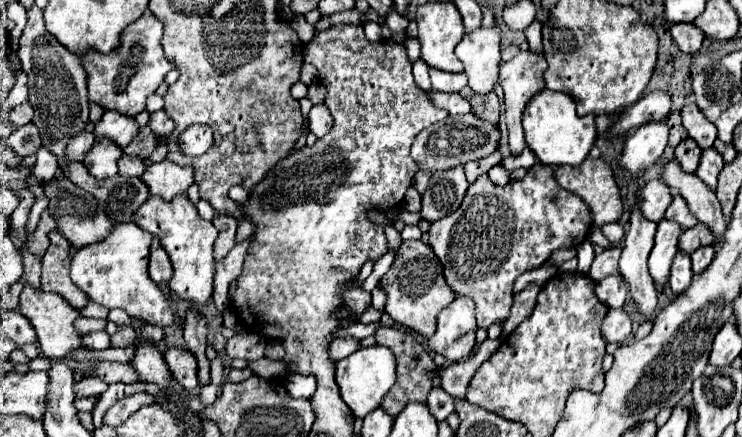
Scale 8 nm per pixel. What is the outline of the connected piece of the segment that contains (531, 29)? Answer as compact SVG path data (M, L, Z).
M535 20L524 31L526 40L529 44L529 50L532 50L533 52L538 52L538 53L543 52L542 33L541 33L542 27L543 25Z

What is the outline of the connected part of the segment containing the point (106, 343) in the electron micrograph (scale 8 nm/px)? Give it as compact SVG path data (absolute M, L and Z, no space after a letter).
M92 332L82 336L82 342L86 344L88 350L106 350L110 348L110 336L108 332Z

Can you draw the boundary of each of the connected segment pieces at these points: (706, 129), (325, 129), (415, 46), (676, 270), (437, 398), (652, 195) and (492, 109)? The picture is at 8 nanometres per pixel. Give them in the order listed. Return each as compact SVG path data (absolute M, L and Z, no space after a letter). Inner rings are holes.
M686 104L682 108L682 126L686 128L688 136L698 142L700 148L710 148L716 140L716 126L706 120L696 104Z
M324 104L312 106L312 110L310 110L310 114L308 114L308 122L310 122L310 132L314 132L318 138L322 138L322 136L328 134L330 128L332 128L330 110L328 110Z
M406 36L406 38L404 38L404 46L406 46L406 50L408 50L408 58L410 58L410 62L414 62L414 60L420 58L420 42L418 42L416 38Z
M684 252L676 254L676 260L672 264L672 272L670 272L670 288L676 296L680 296L690 284L692 284L694 272L692 272L692 264L690 264L690 256Z
M432 388L427 399L427 405L437 421L446 420L450 414L455 413L453 399L441 388Z
M648 180L638 192L638 208L642 216L652 222L660 222L664 218L670 202L670 188L662 180Z
M464 86L460 90L460 96L466 98L472 106L472 114L488 124L492 124L494 128L498 128L498 96L496 92L488 92L488 94L476 94L472 92L472 88Z

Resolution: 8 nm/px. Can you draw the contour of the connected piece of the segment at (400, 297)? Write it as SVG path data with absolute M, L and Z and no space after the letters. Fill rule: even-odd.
M406 240L400 244L394 264L380 280L380 288L388 296L388 302L384 308L386 314L394 322L428 338L436 330L436 316L440 314L440 310L446 308L448 302L456 298L456 294L444 282L444 274L442 274L442 268L434 250L422 240Z

